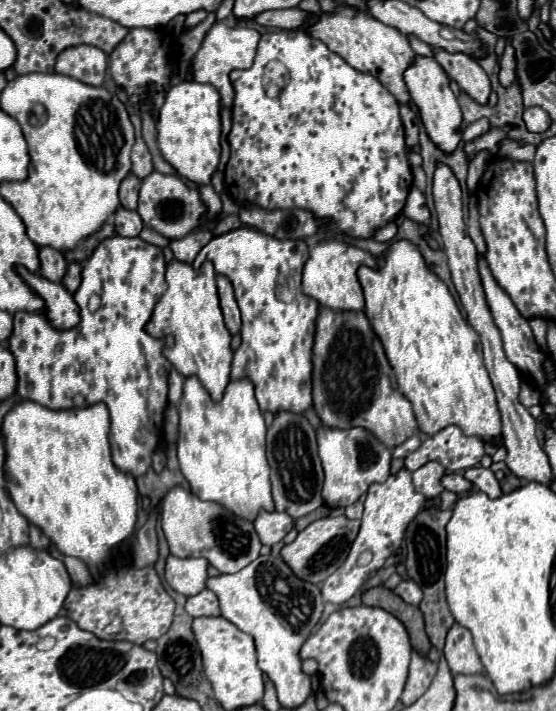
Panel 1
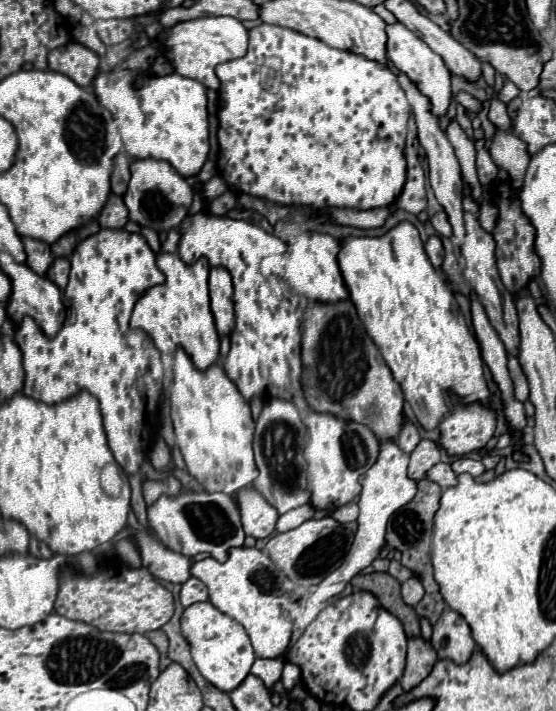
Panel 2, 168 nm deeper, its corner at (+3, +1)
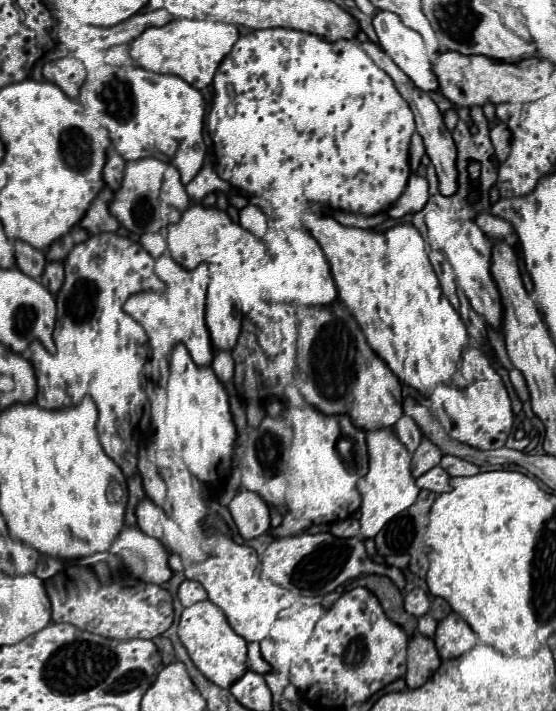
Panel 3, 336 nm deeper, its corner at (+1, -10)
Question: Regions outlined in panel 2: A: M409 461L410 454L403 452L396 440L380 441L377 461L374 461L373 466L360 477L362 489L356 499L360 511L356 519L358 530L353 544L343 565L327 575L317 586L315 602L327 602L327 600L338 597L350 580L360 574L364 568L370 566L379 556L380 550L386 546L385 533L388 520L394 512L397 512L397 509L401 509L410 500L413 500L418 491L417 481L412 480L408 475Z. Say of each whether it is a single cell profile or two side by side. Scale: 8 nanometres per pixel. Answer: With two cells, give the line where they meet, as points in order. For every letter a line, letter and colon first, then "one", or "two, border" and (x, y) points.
A: one

